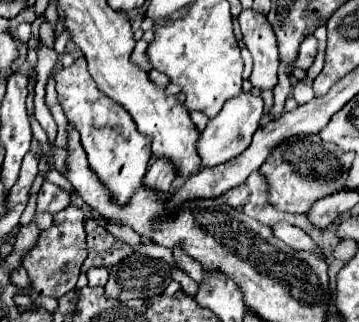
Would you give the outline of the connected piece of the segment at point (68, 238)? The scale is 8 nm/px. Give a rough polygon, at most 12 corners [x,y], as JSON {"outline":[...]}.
{"outline":[[83,210],[53,216],[23,258],[37,294],[75,288],[87,258]]}

